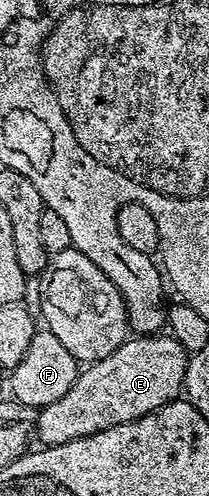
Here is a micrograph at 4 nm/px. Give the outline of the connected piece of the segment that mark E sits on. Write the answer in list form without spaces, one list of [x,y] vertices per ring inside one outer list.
[[[137,335],[132,339],[126,339],[107,359],[94,361],[89,369],[80,374],[77,382],[63,395],[63,399],[55,399],[47,408],[40,410],[35,417],[35,437],[41,440],[45,447],[52,445],[70,445],[72,441],[93,437],[96,433],[107,431],[116,425],[137,421],[140,417],[151,415],[159,411],[165,405],[170,405],[182,396],[185,388],[185,376],[188,374],[188,353],[179,342],[171,335],[159,335],[150,337]]]

